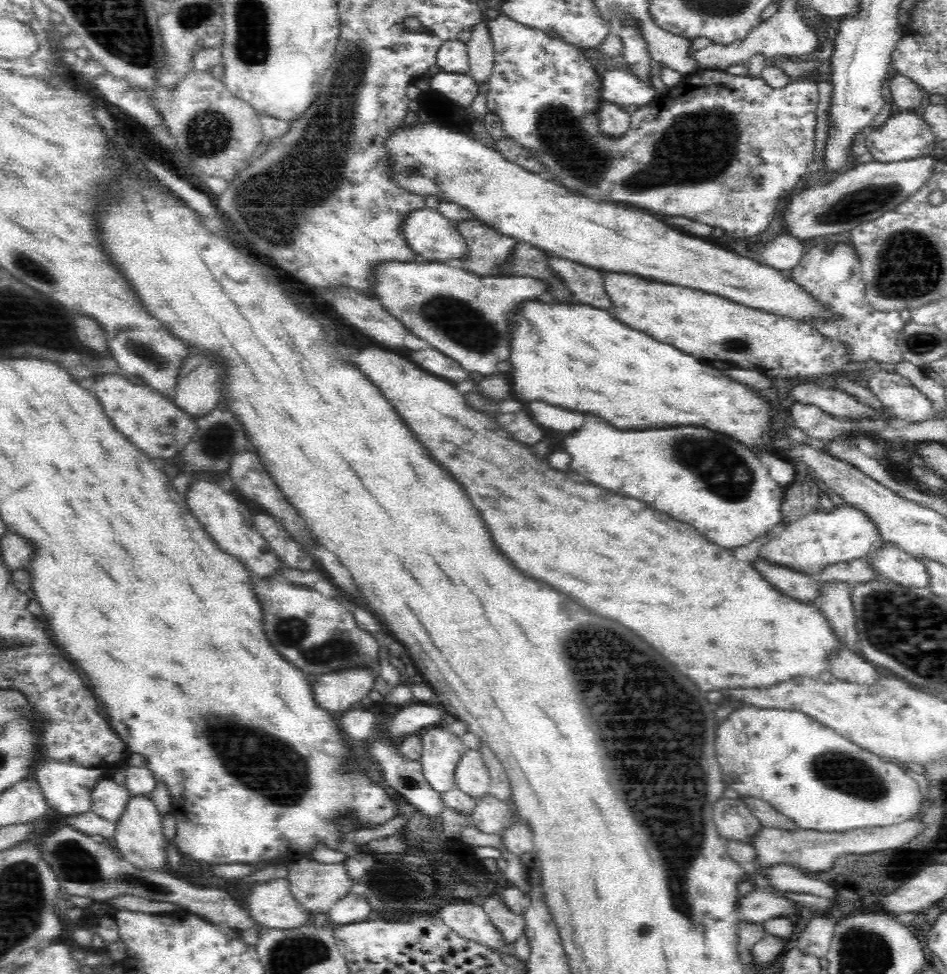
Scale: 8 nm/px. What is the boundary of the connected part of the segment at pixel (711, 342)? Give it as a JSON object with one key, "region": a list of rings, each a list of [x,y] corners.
{"region":[[[609,272],[603,276],[603,279],[606,292],[612,301],[610,310],[619,321],[645,332],[664,344],[672,345],[698,360],[722,361],[733,368],[756,370],[770,379],[780,376],[792,380],[802,378],[811,382],[824,374],[832,376],[836,372],[844,372],[846,364],[850,362],[848,348],[841,340],[830,340],[804,320],[794,320],[792,316],[780,316],[774,312],[742,306],[708,292],[698,292],[694,288],[662,281],[648,282],[649,279],[642,280],[642,276],[638,275]]]}

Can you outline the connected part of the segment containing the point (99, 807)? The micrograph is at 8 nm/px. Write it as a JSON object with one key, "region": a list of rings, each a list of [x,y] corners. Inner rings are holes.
{"region":[[[113,778],[102,779],[91,789],[91,810],[98,813],[98,816],[116,823],[126,810],[130,795],[125,785],[117,784]]]}

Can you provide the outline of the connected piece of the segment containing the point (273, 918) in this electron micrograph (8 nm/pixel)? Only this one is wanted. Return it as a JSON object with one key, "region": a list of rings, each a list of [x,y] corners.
{"region":[[[278,878],[249,885],[246,911],[254,922],[268,928],[296,928],[312,921],[312,915],[290,893],[290,880]]]}

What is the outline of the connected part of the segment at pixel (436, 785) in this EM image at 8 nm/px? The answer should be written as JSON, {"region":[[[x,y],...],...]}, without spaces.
{"region":[[[446,725],[432,727],[420,737],[423,749],[419,762],[425,779],[436,792],[449,791],[456,786],[455,770],[466,745]]]}

